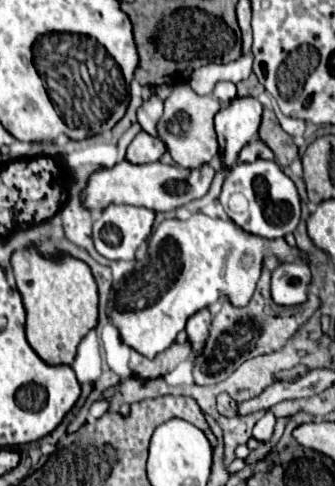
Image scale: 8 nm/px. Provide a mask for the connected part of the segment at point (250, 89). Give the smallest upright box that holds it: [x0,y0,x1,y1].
[237,82,265,96]

